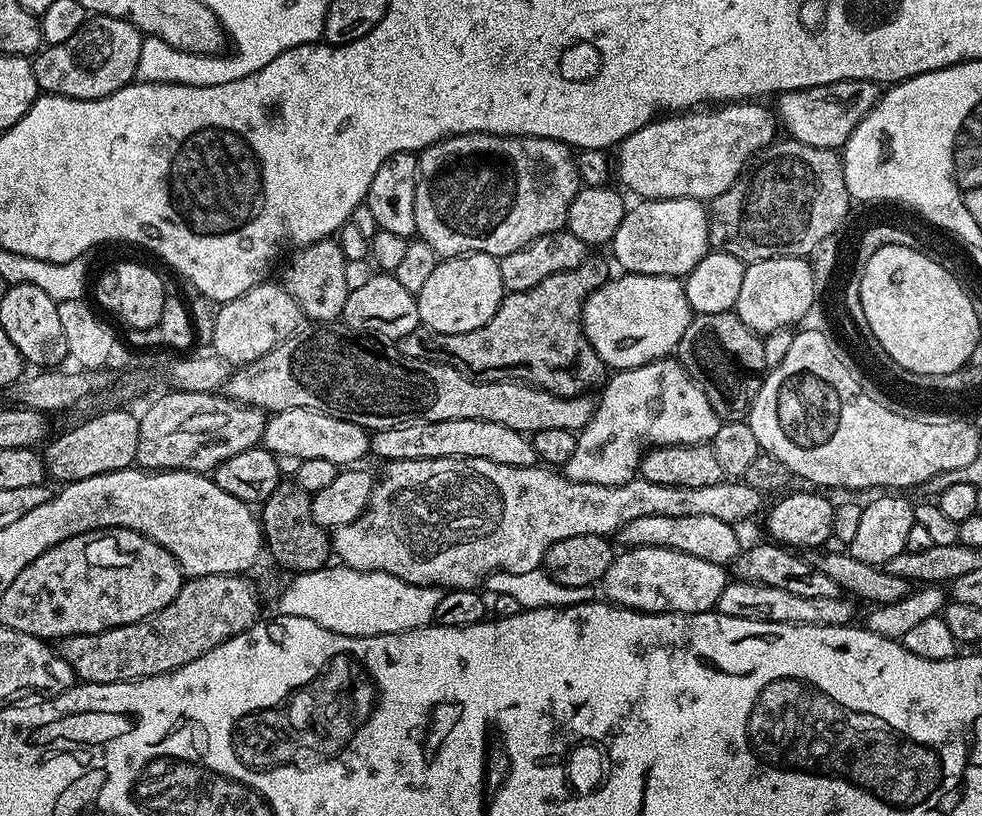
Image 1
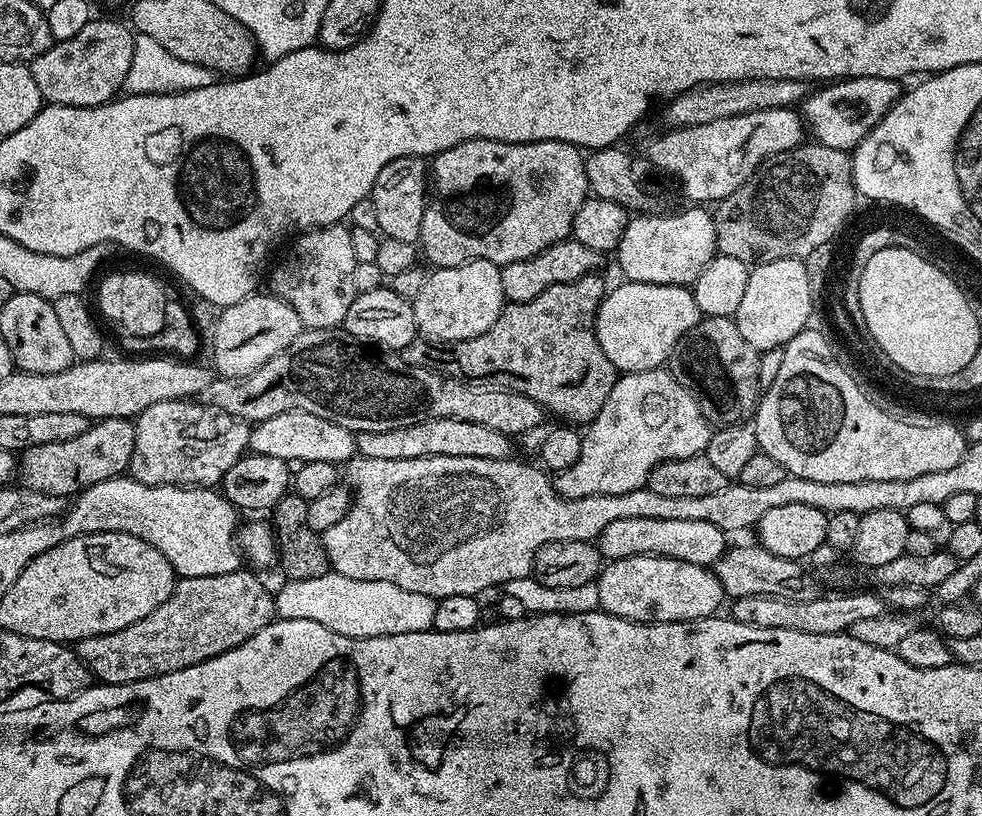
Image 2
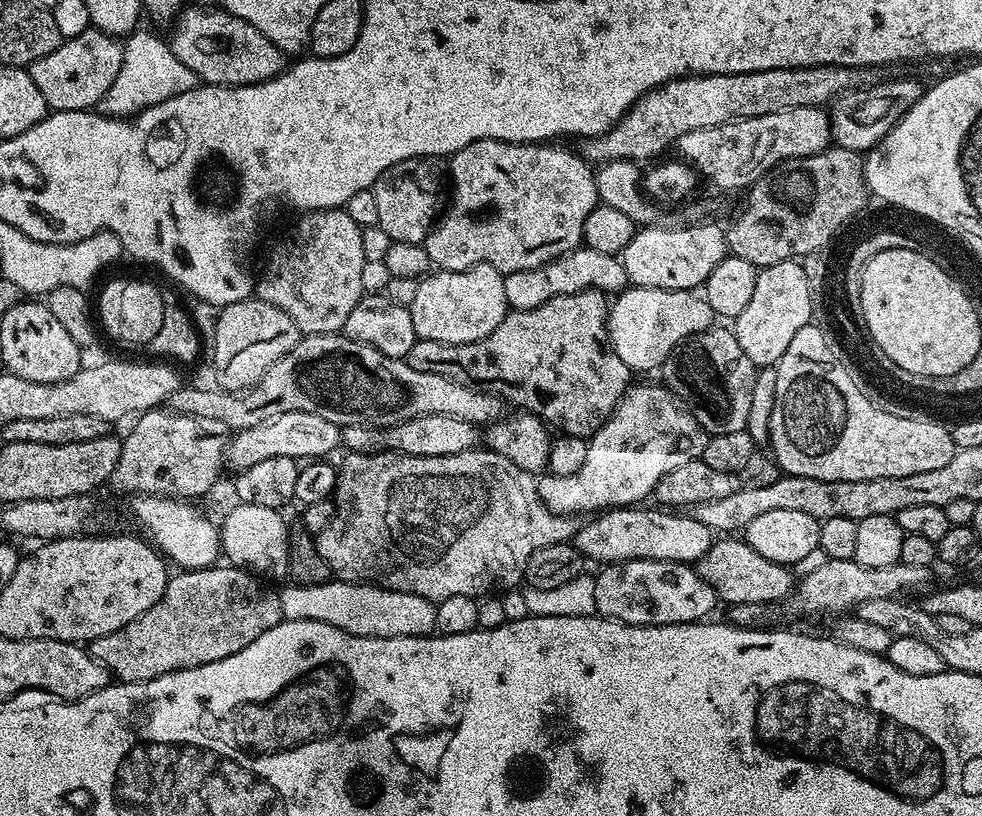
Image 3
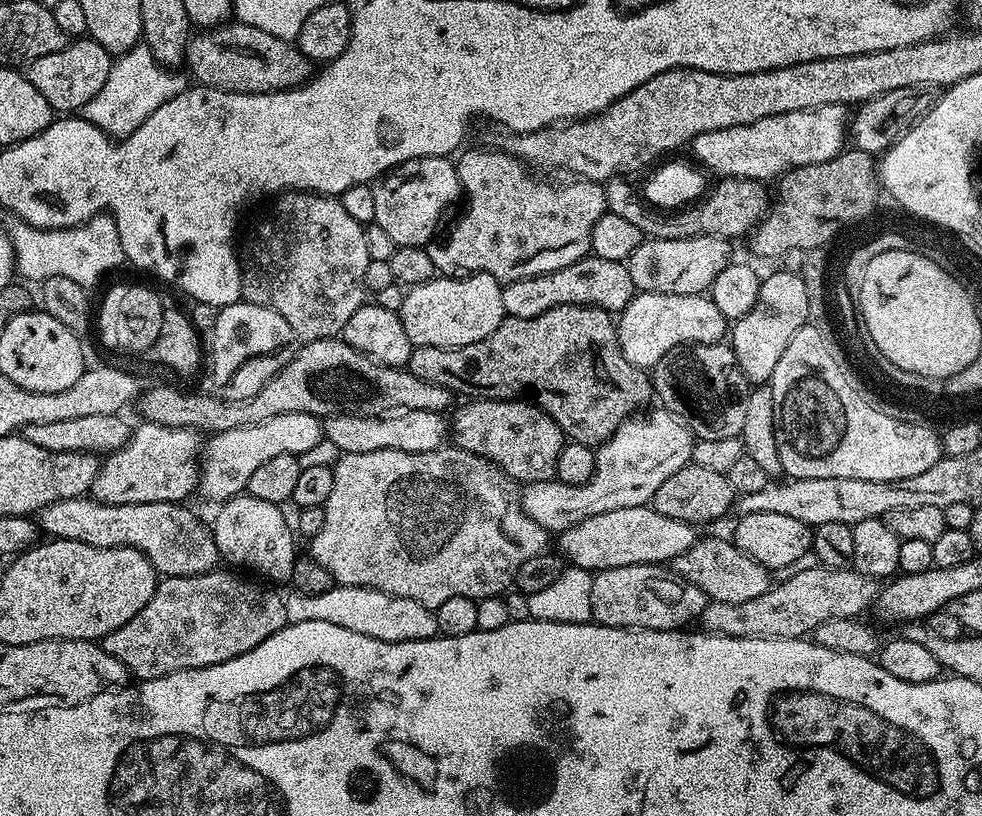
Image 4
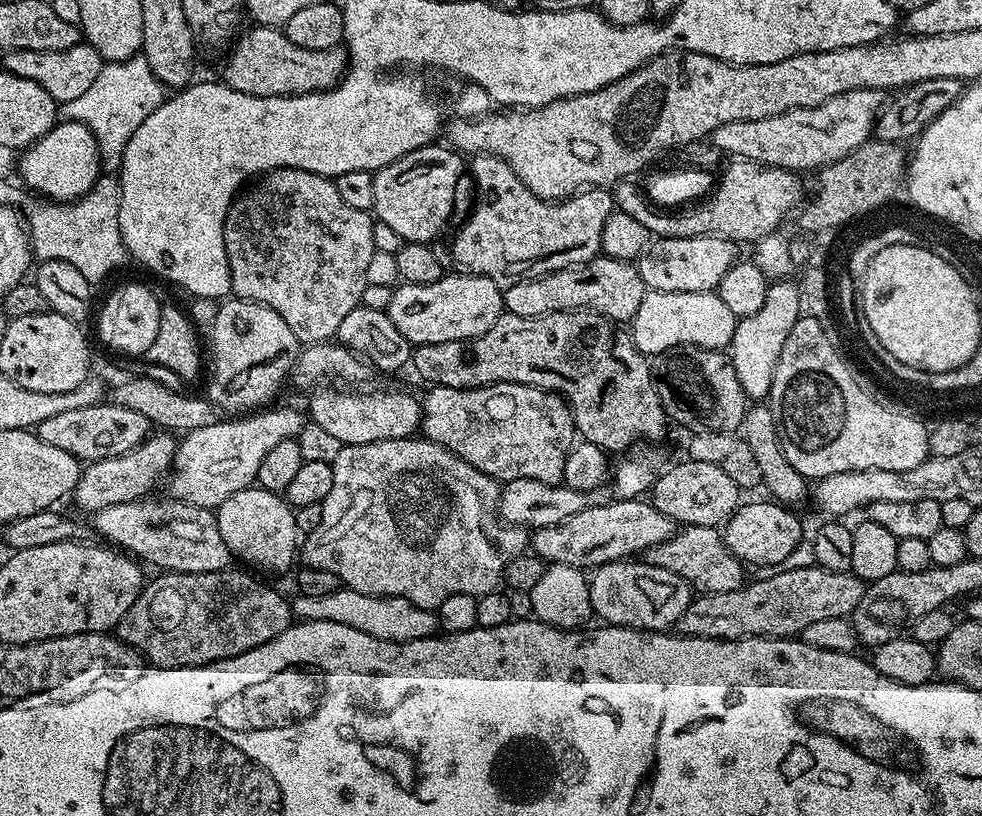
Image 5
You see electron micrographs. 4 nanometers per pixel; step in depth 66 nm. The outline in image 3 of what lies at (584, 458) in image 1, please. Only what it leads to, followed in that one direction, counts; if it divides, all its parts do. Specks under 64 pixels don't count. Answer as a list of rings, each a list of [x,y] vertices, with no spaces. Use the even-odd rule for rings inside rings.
[[[633,383],[618,406],[612,411],[608,421],[590,437],[587,437],[588,449],[586,462],[582,462],[582,470],[575,474],[554,476],[544,474],[537,479],[538,498],[552,512],[559,516],[579,517],[579,512],[596,514],[609,508],[626,508],[639,505],[655,493],[658,482],[685,462],[701,459],[703,448],[706,446],[709,435],[702,426],[692,417],[692,413],[668,391],[667,388],[656,384]]]

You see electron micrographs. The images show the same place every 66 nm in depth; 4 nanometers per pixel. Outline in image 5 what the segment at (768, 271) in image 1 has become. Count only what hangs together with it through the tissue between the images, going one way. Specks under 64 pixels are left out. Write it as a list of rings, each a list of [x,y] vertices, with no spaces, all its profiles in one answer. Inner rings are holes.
[[[791,279],[769,283],[766,302],[762,302],[762,310],[758,310],[758,314],[741,316],[736,321],[730,355],[734,374],[738,374],[738,382],[742,384],[744,395],[749,401],[763,401],[771,393],[774,370],[778,366],[782,346],[786,346],[786,338],[790,338],[790,330],[794,330],[794,326],[801,318],[801,289],[792,283]]]

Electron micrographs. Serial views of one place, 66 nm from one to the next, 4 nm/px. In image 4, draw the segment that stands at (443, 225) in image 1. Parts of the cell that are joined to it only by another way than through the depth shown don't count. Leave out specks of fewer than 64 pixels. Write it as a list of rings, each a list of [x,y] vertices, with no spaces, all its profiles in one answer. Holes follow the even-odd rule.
[[[472,148],[469,152],[461,151],[459,153],[460,160],[455,161],[456,173],[460,176],[460,187],[463,195],[468,195],[468,209],[460,216],[460,221],[452,228],[452,233],[448,236],[448,245],[444,248],[444,256],[453,264],[453,269],[459,270],[464,274],[474,272],[485,272],[490,274],[496,280],[507,282],[510,280],[528,280],[532,276],[541,276],[547,272],[553,272],[559,268],[570,266],[574,262],[584,259],[592,251],[592,231],[594,230],[594,222],[598,222],[598,218],[602,218],[604,213],[608,211],[607,198],[605,196],[605,185],[594,180],[582,180],[579,178],[569,179],[569,184],[543,184],[540,180],[535,180],[531,176],[533,173],[515,156],[507,151],[501,152],[479,152],[478,149]]]

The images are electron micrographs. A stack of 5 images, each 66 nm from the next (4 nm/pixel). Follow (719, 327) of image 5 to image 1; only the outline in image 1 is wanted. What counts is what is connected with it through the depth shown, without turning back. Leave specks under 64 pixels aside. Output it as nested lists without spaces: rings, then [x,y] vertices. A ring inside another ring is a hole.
[[[620,274],[588,295],[584,303],[584,333],[598,358],[609,369],[637,368],[675,353],[694,313],[684,289],[684,280],[674,276]]]

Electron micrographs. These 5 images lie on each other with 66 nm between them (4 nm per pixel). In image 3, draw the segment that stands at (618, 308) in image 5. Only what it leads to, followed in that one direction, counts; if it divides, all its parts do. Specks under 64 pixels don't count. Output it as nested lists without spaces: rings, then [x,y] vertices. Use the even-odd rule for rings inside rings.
[[[581,246],[534,270],[507,273],[504,285],[509,309],[534,310],[534,306],[542,306],[542,302],[546,302],[550,298],[562,294],[574,294],[587,288],[596,288],[605,294],[619,294],[629,287],[629,282],[624,269],[624,261],[620,256],[601,254],[599,250],[590,250]]]

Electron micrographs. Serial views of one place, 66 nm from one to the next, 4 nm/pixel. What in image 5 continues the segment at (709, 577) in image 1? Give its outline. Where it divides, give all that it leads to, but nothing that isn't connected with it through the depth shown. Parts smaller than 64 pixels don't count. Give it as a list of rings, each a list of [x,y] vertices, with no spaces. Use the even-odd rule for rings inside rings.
[[[639,559],[619,560],[603,564],[591,573],[590,602],[593,613],[601,616],[605,625],[613,628],[634,628],[642,632],[662,632],[679,625],[680,619],[691,606],[694,589],[678,574]]]

